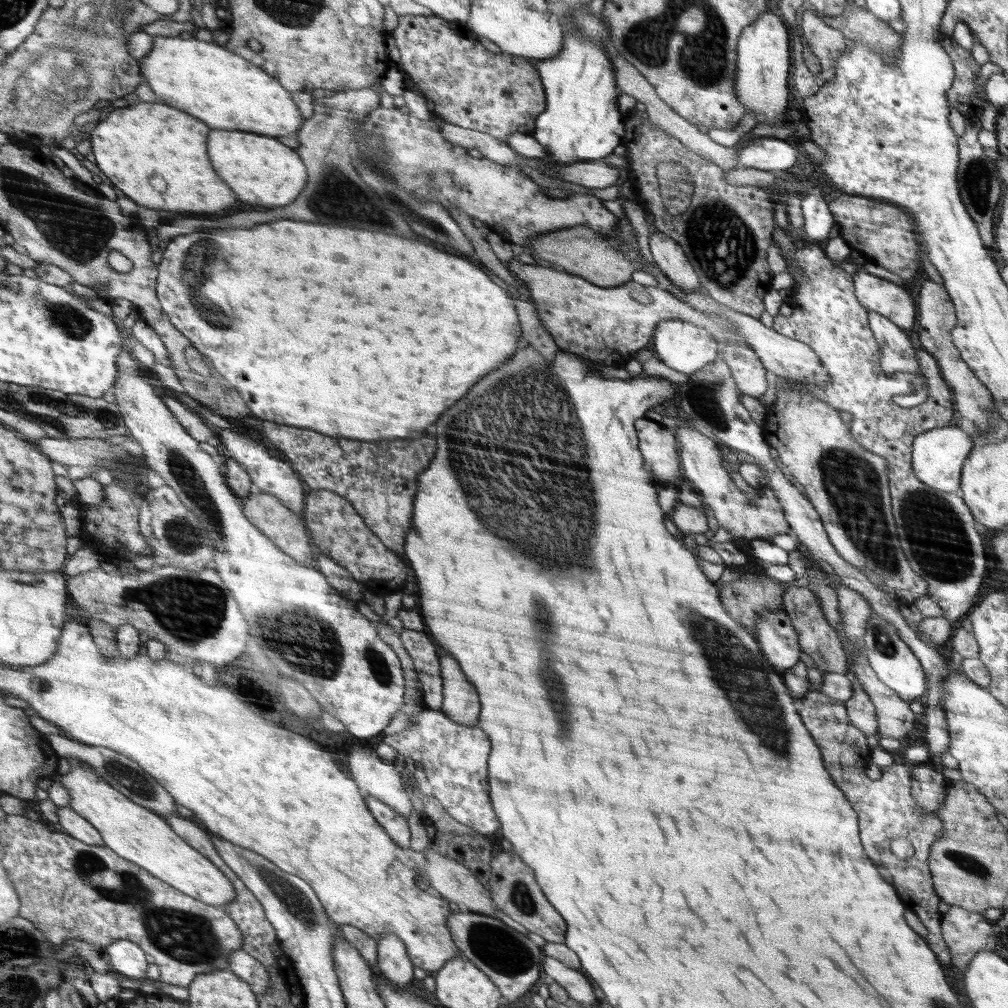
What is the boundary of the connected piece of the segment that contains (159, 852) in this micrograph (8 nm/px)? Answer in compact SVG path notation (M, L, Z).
M81 761L81 767L71 767L66 774L57 772L52 779L62 781L71 790L73 801L70 807L92 822L105 838L104 845L120 853L120 856L148 868L150 873L168 884L212 906L228 910L228 906L234 904L239 896L236 887L213 860L179 836L166 817L137 804L88 763Z

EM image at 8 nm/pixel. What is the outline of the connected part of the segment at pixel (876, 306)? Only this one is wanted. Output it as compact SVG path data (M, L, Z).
M858 265L853 276L857 299L868 310L884 315L900 329L912 329L916 308L902 286L868 273L863 265Z

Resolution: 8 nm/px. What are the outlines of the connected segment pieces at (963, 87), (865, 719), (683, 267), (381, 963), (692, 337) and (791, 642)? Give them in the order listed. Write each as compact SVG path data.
M952 36L941 40L943 49L956 65L956 84L947 92L948 104L956 108L967 118L981 115L984 106L988 104L985 84L977 84L981 66L976 64L971 52L958 45Z
M849 670L846 676L850 679L853 690L851 697L844 701L847 707L847 715L856 728L867 733L868 736L878 736L877 716L873 702L868 694L864 692L853 672Z
M651 230L649 246L653 261L676 288L686 292L702 289L700 276L678 241L663 232Z
M385 932L377 942L377 964L379 977L391 984L404 988L412 982L412 968L415 964L407 956L407 946L400 936Z
M665 320L656 328L651 349L656 358L666 366L682 372L682 374L695 373L707 368L717 359L718 342L712 338L712 334L702 327L683 320Z
M770 611L758 616L755 631L764 656L777 666L778 671L788 670L800 661L799 638L784 611Z

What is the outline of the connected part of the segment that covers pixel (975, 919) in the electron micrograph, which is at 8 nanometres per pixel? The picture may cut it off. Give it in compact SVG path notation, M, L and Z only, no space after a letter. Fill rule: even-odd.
M958 906L942 914L943 940L951 949L952 964L965 972L978 951L996 949L996 932L981 914L968 912Z

